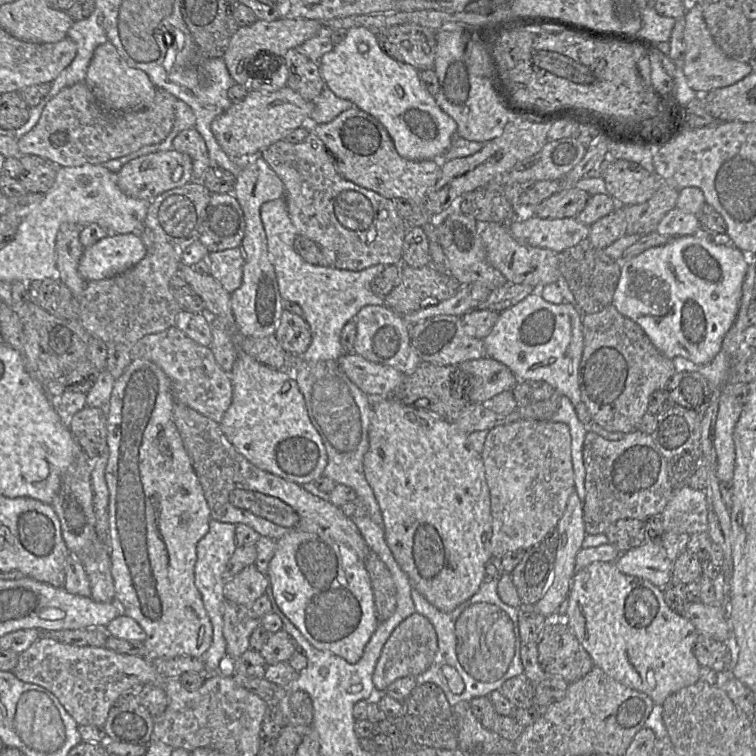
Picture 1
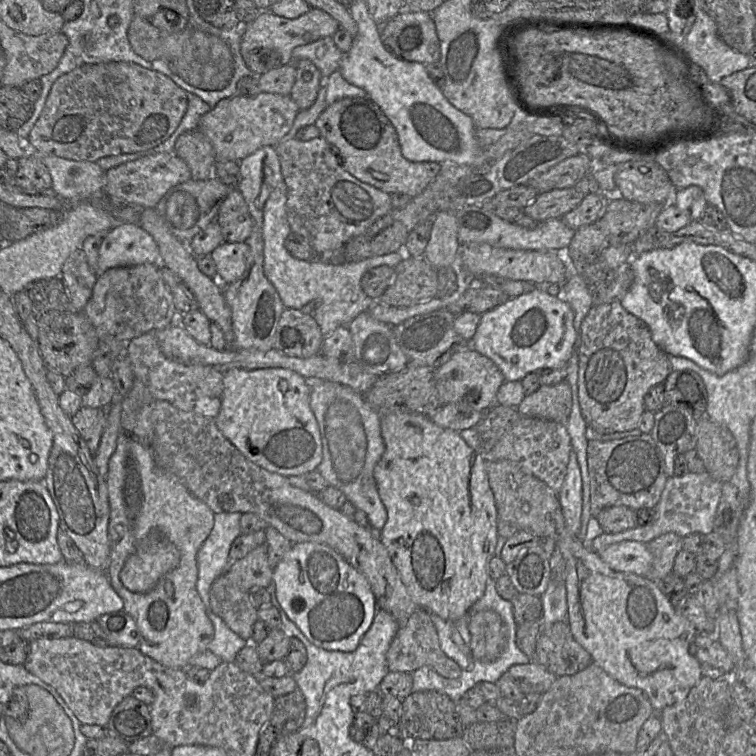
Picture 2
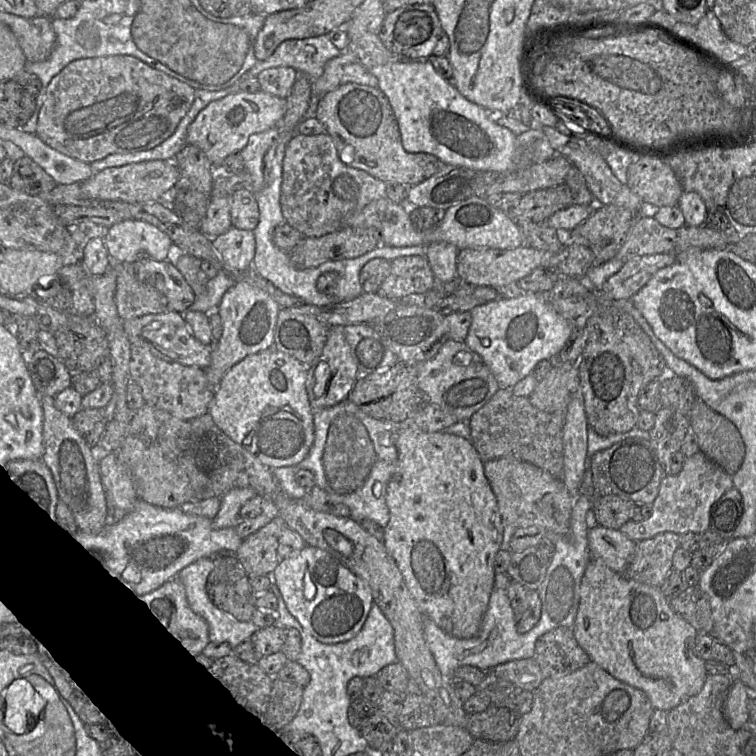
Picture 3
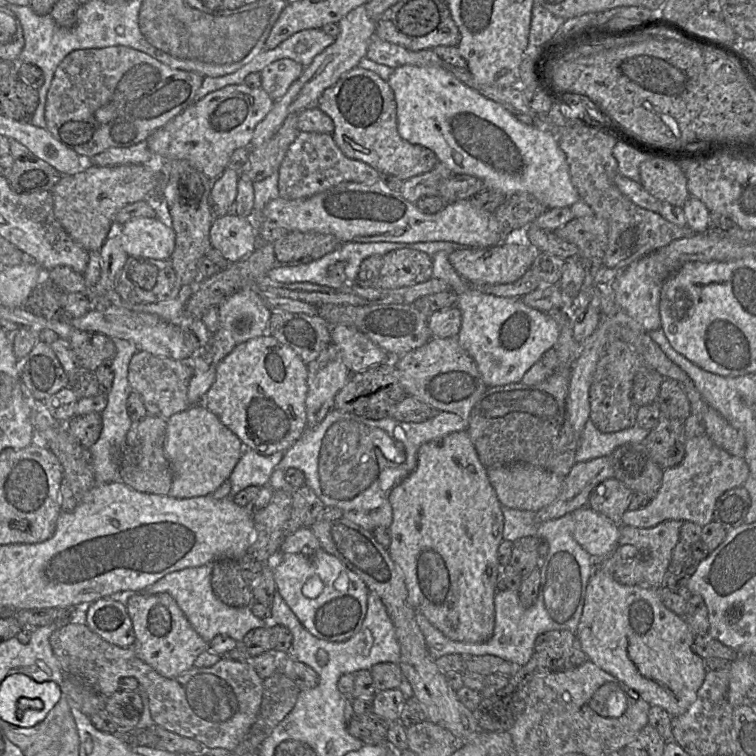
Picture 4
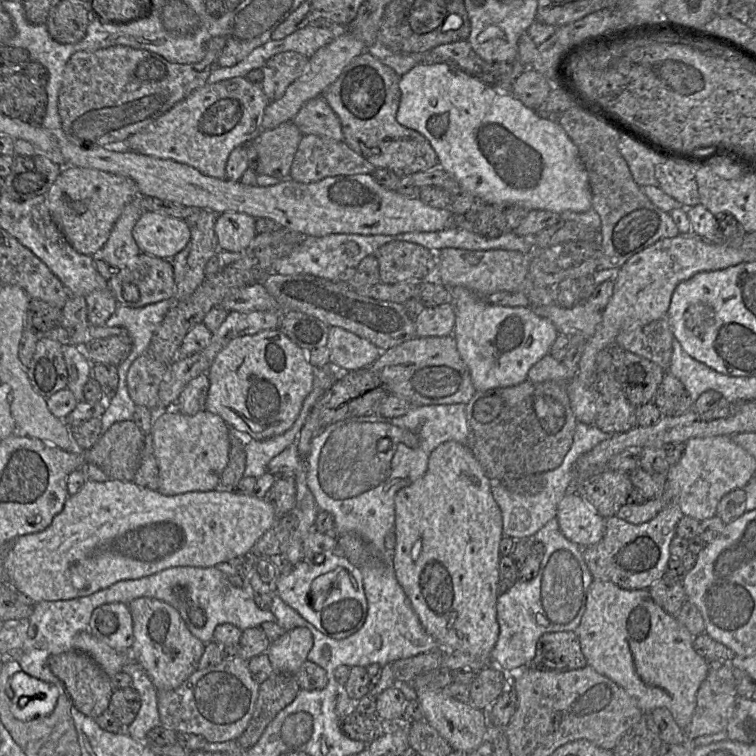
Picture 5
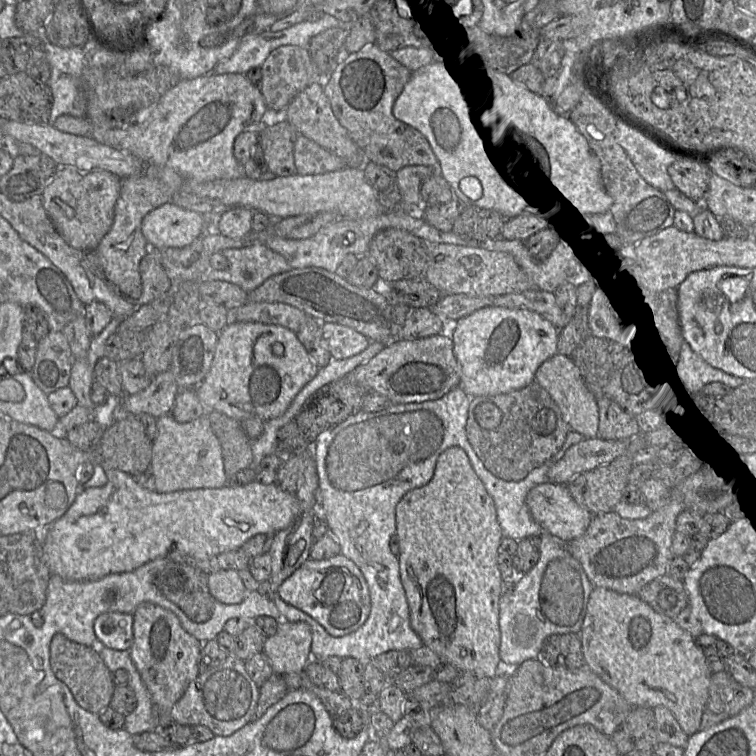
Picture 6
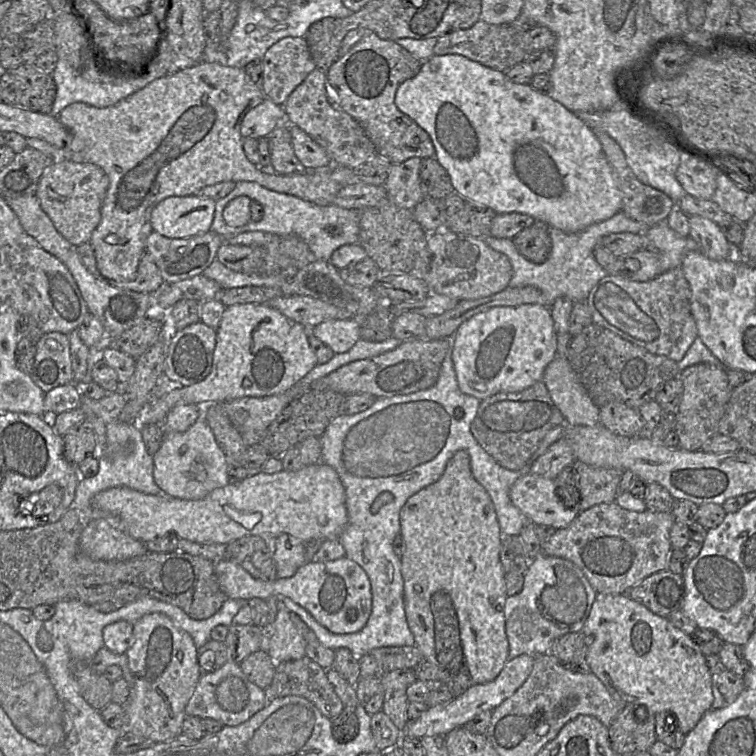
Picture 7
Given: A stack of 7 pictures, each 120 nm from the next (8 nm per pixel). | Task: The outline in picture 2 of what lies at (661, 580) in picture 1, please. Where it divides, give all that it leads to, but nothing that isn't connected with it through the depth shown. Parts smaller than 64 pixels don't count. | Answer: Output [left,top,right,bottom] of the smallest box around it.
[597,541,653,577]

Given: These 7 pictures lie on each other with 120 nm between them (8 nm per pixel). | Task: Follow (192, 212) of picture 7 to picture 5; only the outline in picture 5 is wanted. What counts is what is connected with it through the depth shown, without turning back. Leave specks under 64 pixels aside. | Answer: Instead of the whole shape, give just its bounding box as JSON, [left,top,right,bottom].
[132,212,191,260]

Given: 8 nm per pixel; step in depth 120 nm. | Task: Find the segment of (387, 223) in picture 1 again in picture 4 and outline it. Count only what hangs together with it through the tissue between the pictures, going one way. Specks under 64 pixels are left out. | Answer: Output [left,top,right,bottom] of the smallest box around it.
[279,131,379,200]

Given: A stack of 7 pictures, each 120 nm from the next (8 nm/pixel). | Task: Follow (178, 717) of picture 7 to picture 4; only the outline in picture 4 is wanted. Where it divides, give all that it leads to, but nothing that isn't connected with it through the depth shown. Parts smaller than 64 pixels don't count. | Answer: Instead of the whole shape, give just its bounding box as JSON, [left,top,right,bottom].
[126,593,209,678]

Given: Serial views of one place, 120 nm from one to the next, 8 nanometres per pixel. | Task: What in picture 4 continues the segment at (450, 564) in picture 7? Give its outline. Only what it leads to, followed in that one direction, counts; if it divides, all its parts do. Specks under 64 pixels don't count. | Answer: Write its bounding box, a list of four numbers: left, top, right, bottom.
[388,431,504,643]

